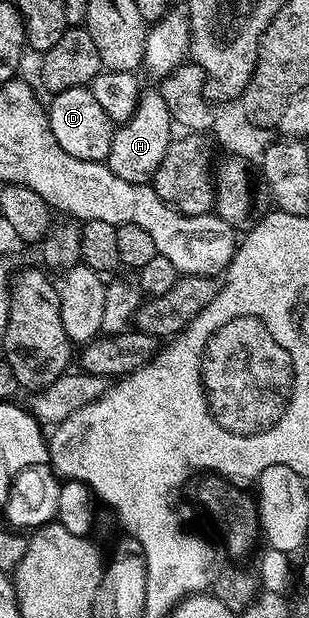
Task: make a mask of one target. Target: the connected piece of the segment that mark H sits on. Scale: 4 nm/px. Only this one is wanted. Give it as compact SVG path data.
M146 91L137 104L133 117L114 131L107 157L108 171L132 184L152 181L155 170L159 170L159 162L163 162L163 154L167 154L174 139L173 128L175 129L175 121L164 95L160 91Z

